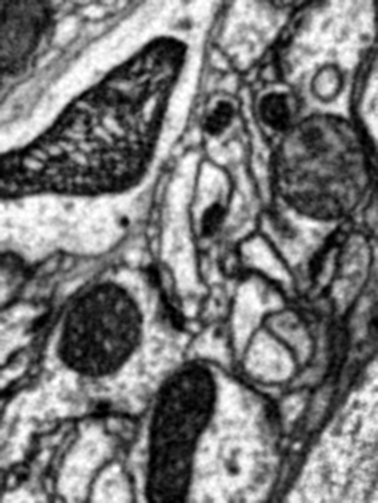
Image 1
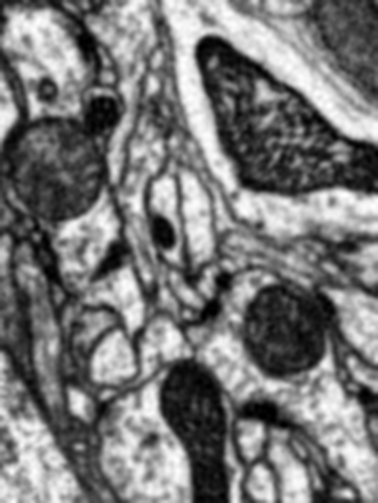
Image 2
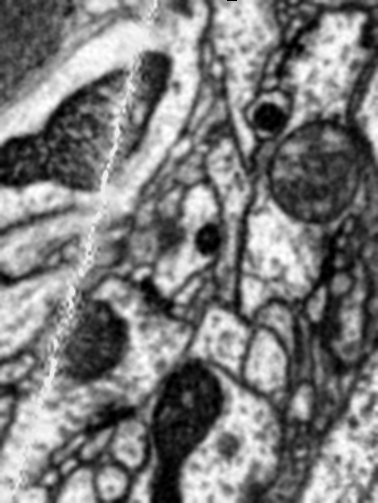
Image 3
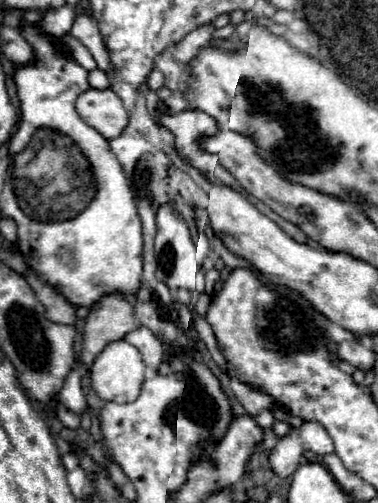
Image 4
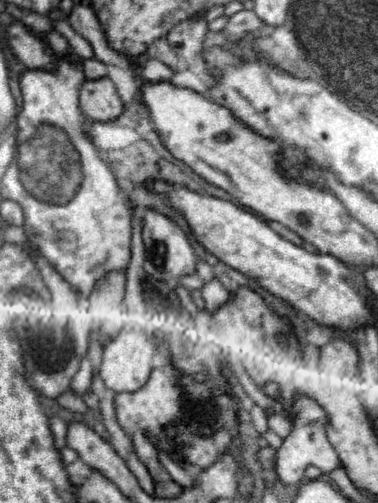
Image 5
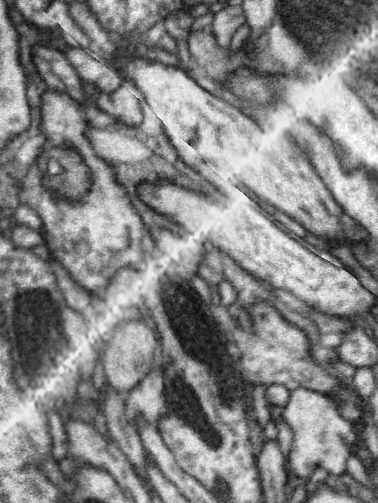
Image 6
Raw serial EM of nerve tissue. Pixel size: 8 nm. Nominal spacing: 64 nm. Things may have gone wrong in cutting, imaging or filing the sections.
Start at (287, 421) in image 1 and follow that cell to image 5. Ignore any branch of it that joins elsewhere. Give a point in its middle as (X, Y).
(82, 383)

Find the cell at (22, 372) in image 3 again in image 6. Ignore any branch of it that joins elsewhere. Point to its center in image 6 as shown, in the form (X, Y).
(361, 350)

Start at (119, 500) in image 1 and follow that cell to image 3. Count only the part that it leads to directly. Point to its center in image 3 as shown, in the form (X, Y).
(112, 483)

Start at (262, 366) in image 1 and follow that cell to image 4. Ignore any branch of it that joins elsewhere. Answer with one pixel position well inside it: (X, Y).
(117, 375)

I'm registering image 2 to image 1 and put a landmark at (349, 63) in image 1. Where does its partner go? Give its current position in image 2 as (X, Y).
(23, 72)

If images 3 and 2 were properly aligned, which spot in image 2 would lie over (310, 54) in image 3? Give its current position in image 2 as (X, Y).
(67, 48)

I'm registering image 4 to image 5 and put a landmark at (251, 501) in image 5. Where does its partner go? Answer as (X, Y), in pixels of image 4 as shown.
(253, 489)

